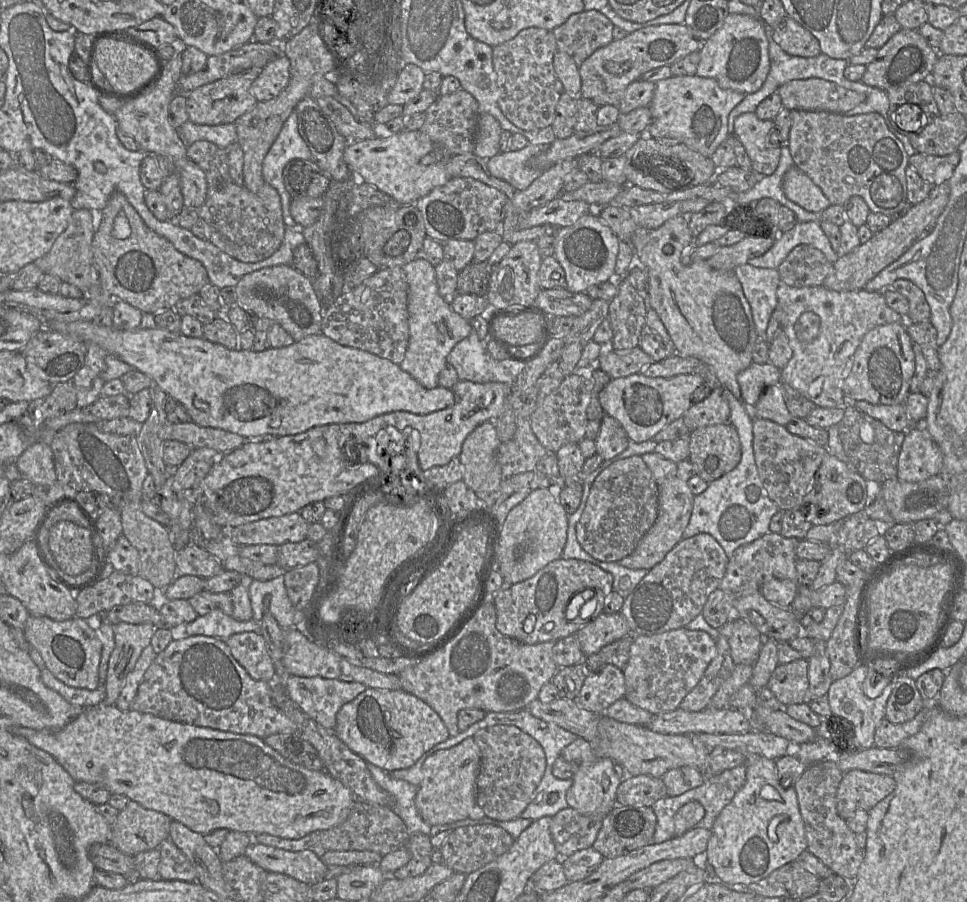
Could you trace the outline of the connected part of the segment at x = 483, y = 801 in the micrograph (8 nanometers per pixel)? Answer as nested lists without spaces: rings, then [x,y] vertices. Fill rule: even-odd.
[[[513,725],[483,728],[472,737],[481,751],[476,803],[491,819],[510,821],[519,818],[544,775],[546,756],[543,748],[533,737]]]

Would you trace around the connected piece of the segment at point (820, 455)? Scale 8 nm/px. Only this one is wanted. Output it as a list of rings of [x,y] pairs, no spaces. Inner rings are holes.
[[[764,418],[753,419],[753,450],[760,480],[769,498],[782,511],[799,508],[829,453],[827,446],[791,434],[785,426]]]

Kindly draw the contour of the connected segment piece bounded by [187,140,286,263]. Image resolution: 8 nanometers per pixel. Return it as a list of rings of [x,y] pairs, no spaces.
[[[194,142],[187,147],[187,156],[206,175],[206,200],[198,208],[198,214],[209,226],[209,241],[224,253],[244,263],[259,262],[273,255],[284,239],[286,228],[277,190],[268,183],[257,192],[249,191],[244,185],[237,185],[229,174],[228,151],[212,142]]]

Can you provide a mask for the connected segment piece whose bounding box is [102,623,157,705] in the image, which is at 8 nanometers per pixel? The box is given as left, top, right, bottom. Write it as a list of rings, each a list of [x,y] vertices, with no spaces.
[[[118,623],[113,626],[115,648],[110,656],[102,704],[115,705],[127,675],[133,670],[144,648],[150,645],[157,627],[151,623]]]

